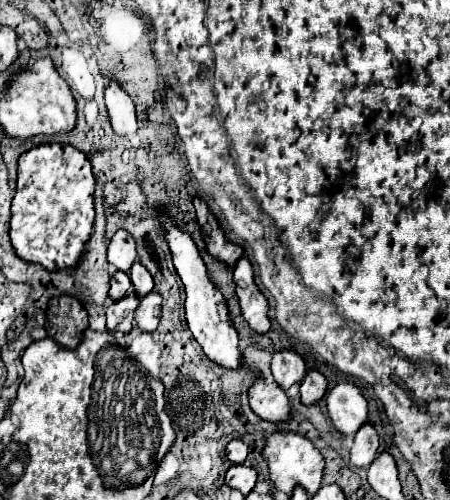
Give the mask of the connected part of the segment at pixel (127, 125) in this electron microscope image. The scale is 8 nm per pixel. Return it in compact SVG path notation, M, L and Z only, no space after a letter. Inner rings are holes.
M117 82L107 84L107 88L105 88L105 104L107 104L107 110L109 110L113 130L123 138L133 136L137 132L135 104L129 98L129 94L119 88Z

